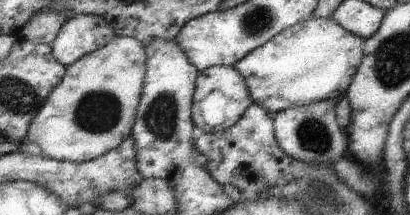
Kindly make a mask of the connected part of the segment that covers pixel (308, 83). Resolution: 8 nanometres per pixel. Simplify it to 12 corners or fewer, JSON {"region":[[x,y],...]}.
{"region":[[331,17],[233,67],[274,114],[345,97],[364,41]]}

